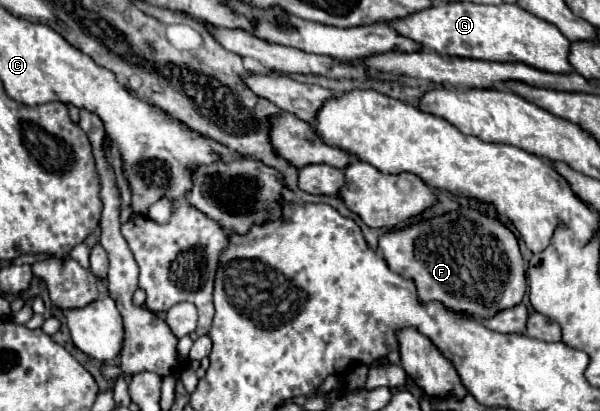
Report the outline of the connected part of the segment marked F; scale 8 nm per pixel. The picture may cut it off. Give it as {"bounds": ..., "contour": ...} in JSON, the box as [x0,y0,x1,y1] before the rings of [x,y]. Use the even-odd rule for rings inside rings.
{"bounds":[378,206,526,318],"contour":[[[466,206],[400,230],[390,230],[380,236],[378,250],[396,274],[416,282],[420,302],[438,300],[450,310],[466,312],[476,318],[492,318],[496,312],[520,304],[526,294],[526,270],[516,236],[500,220]]]}

